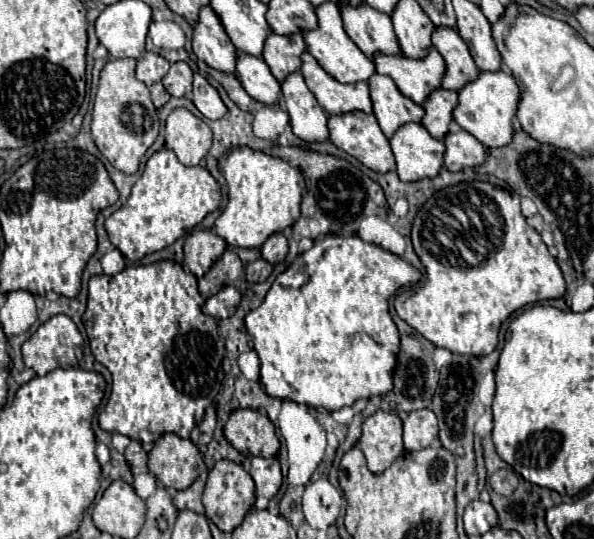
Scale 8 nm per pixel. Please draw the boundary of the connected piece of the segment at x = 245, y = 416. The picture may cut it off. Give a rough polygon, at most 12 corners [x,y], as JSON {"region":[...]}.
{"region":[[254,409],[230,415],[224,437],[244,457],[276,457],[274,423]]}

